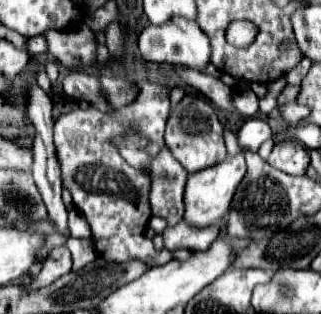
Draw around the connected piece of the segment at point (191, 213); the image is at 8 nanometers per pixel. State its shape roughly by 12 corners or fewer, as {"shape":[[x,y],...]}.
{"shape":[[244,156],[190,174],[184,222],[225,224]]}

